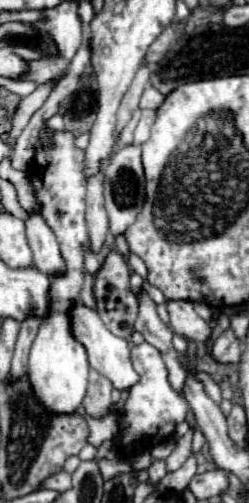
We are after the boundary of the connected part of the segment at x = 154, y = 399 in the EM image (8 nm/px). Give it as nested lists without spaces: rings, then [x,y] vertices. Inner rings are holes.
[[[150,343],[132,347],[131,361],[136,373],[140,375],[140,381],[134,387],[130,387],[130,395],[124,403],[124,415],[118,419],[118,427],[120,427],[118,443],[124,449],[132,449],[136,445],[136,433],[144,433],[154,441],[166,441],[174,433],[176,425],[182,423],[190,411],[190,405],[184,399],[184,395],[172,389],[168,381],[166,363],[156,347],[152,347]]]

